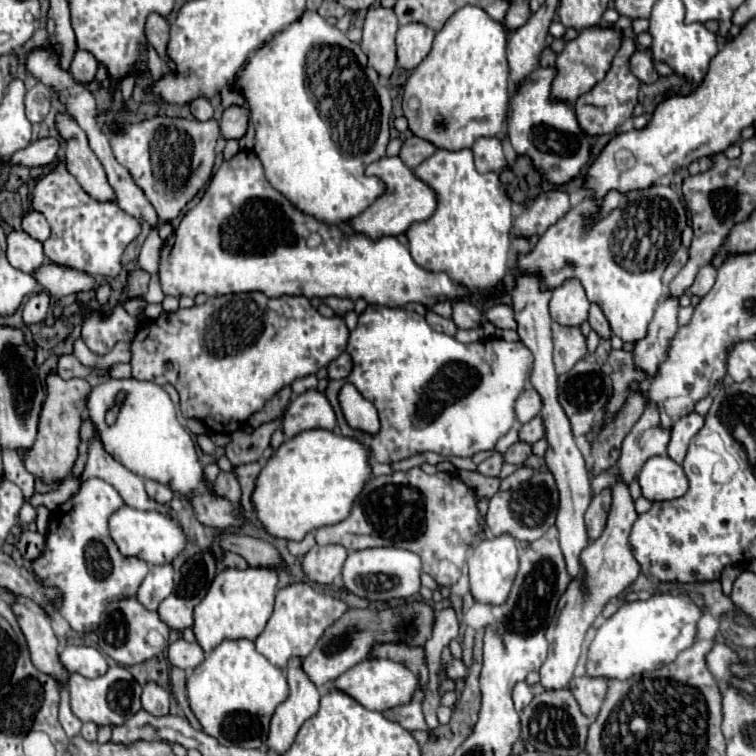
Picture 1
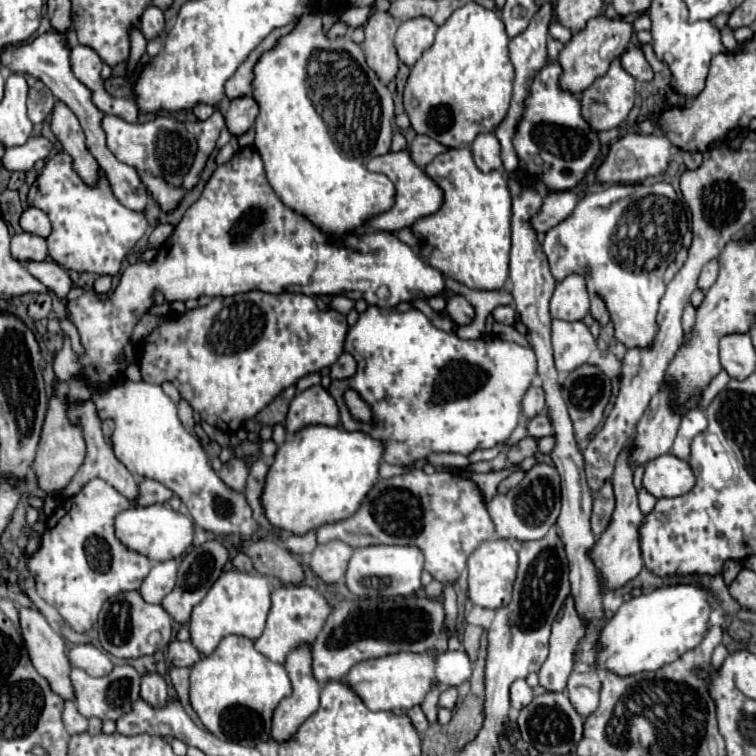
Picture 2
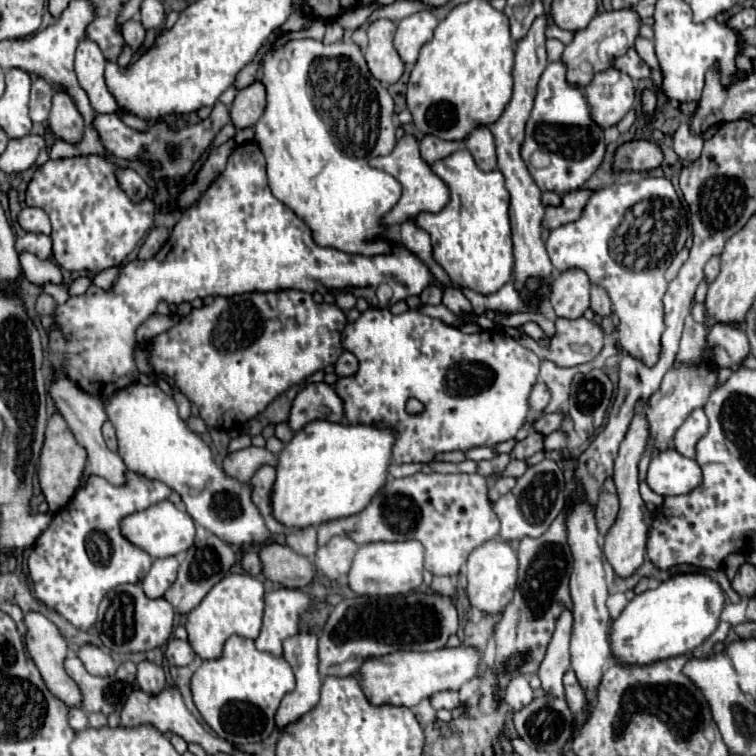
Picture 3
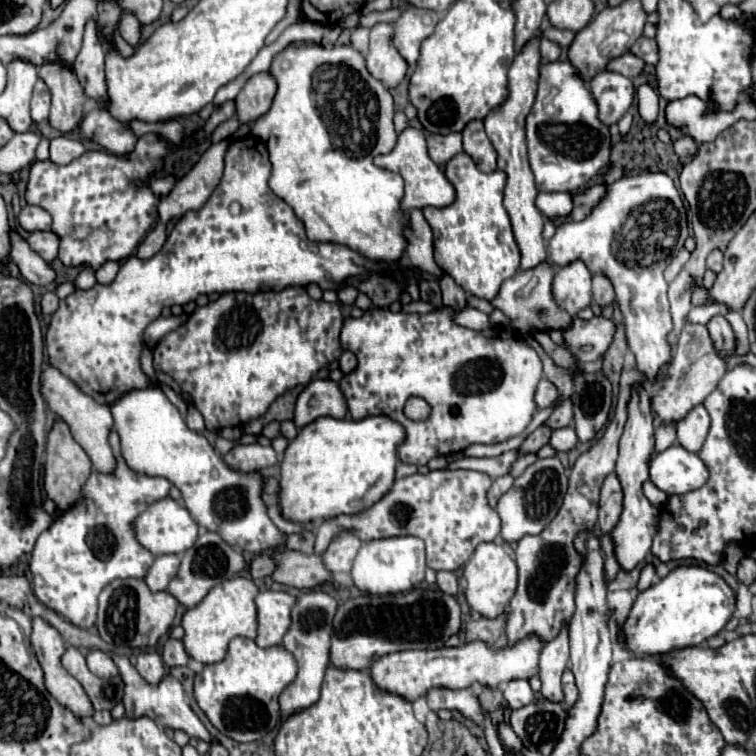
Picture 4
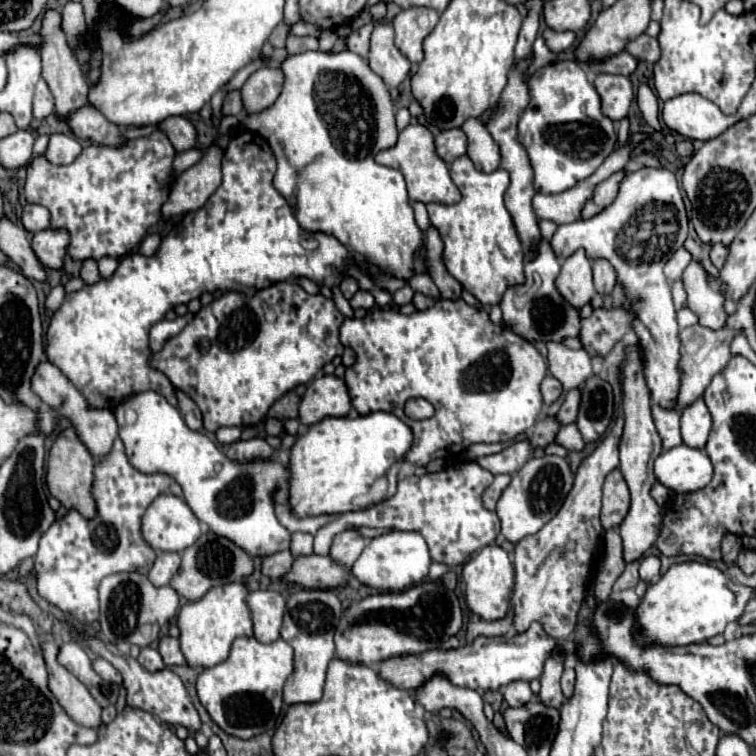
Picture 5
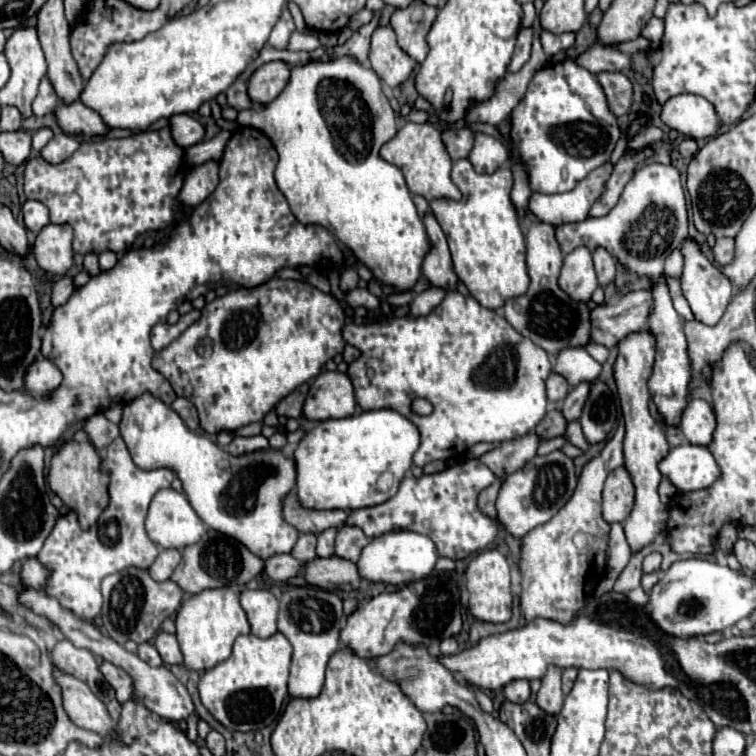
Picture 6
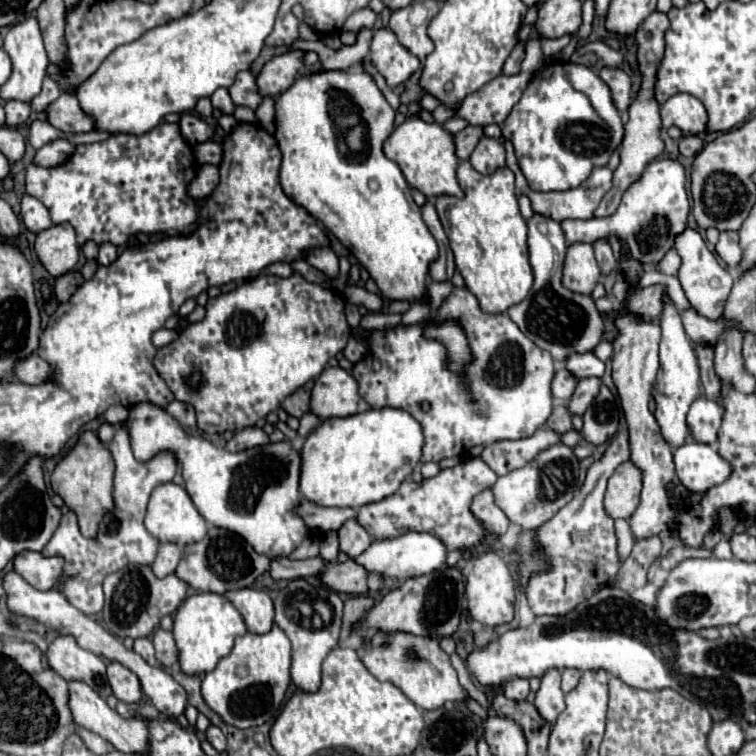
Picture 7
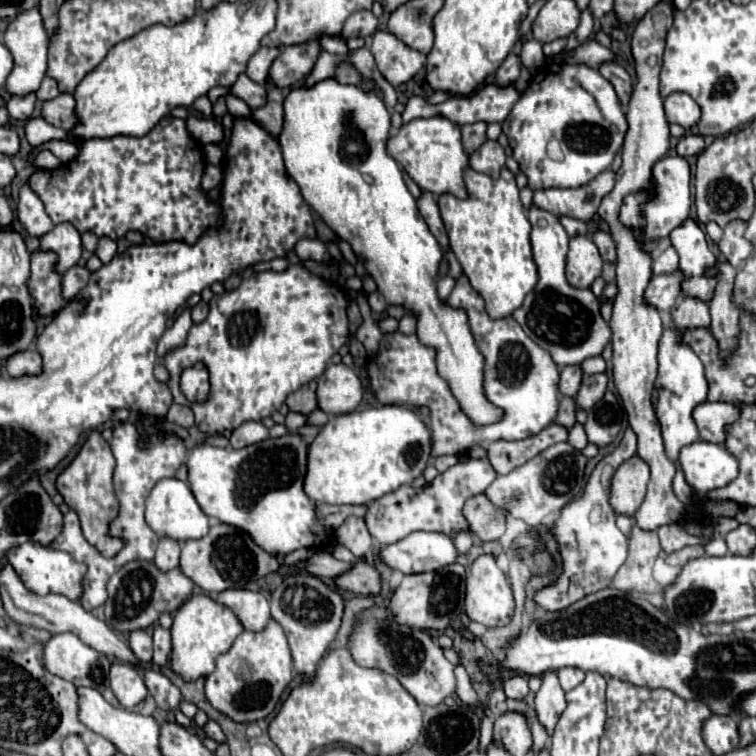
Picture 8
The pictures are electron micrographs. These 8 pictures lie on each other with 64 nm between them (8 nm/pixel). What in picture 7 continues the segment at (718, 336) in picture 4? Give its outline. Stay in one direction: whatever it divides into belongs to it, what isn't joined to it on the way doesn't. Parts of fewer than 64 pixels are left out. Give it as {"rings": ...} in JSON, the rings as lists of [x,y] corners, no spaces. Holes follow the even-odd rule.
{"rings":[[[686,228],[684,232],[680,232],[674,240],[674,248],[678,250],[680,258],[682,258],[682,266],[680,266],[680,272],[678,272],[678,280],[682,284],[682,290],[688,298],[688,302],[706,318],[710,320],[718,320],[722,316],[722,310],[724,310],[724,304],[726,304],[726,298],[730,294],[730,288],[732,288],[732,274],[722,268],[716,260],[716,256],[708,250],[704,238],[700,236],[698,230],[694,228]]]}

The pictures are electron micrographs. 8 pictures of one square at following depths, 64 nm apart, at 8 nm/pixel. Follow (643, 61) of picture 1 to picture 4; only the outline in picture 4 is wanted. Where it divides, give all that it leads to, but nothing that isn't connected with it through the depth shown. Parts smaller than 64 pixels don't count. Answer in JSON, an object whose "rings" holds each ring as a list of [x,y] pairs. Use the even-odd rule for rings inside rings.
{"rings":[[[626,52],[626,54],[622,54],[622,56],[614,58],[614,60],[610,60],[608,66],[606,66],[606,70],[618,72],[618,74],[622,74],[622,76],[626,76],[626,78],[636,78],[638,74],[642,74],[644,62],[642,62],[640,58],[636,58],[634,54]]]}

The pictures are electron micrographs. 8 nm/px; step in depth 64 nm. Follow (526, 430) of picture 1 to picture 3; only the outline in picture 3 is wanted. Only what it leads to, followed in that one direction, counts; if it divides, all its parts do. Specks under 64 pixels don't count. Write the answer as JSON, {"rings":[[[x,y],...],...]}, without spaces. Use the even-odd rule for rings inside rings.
{"rings":[[[564,412],[542,414],[542,416],[536,420],[536,424],[534,424],[534,430],[536,430],[536,432],[540,432],[540,434],[544,434],[544,436],[548,436],[550,432],[554,432],[554,430],[560,430],[566,418],[568,418],[568,416],[566,416]]]}

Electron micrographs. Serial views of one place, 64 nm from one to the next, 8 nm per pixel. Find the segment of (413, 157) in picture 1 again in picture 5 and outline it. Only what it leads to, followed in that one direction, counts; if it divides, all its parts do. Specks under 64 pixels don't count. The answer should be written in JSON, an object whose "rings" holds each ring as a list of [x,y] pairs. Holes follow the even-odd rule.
{"rings":[[[452,128],[452,130],[444,130],[436,136],[436,152],[440,158],[444,158],[448,164],[452,164],[456,158],[466,154],[466,134],[462,132],[462,128]]]}

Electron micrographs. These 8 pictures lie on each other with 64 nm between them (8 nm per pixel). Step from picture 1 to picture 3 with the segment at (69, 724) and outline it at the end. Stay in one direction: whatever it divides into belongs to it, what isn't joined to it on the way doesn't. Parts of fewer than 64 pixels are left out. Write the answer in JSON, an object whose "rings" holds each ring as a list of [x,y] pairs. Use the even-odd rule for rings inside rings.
{"rings":[[[70,708],[70,726],[80,732],[88,726],[88,714],[82,708]]]}

